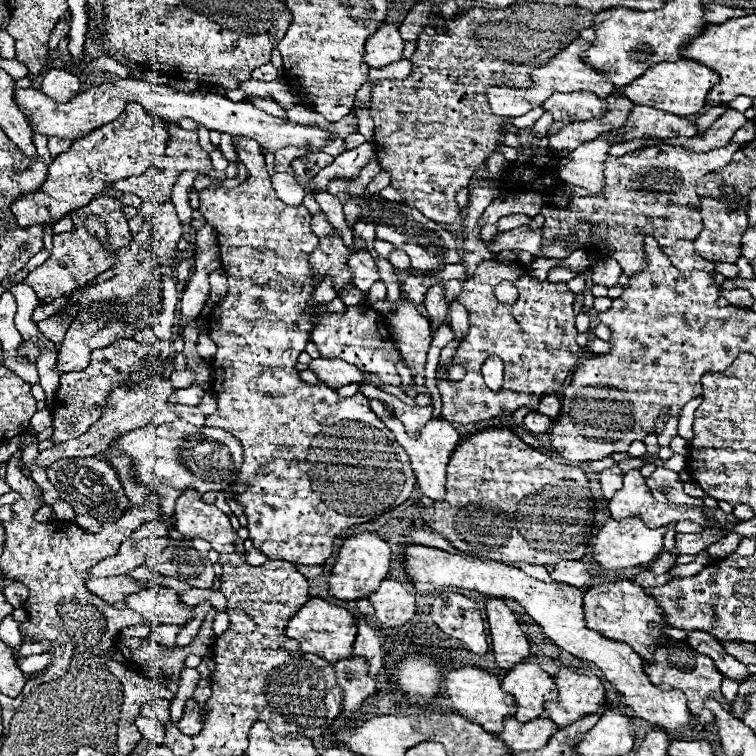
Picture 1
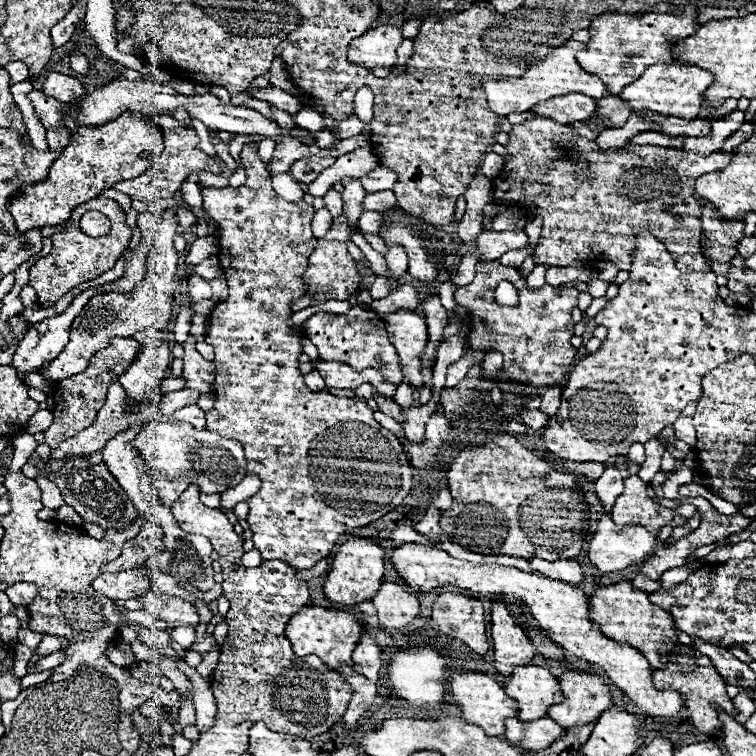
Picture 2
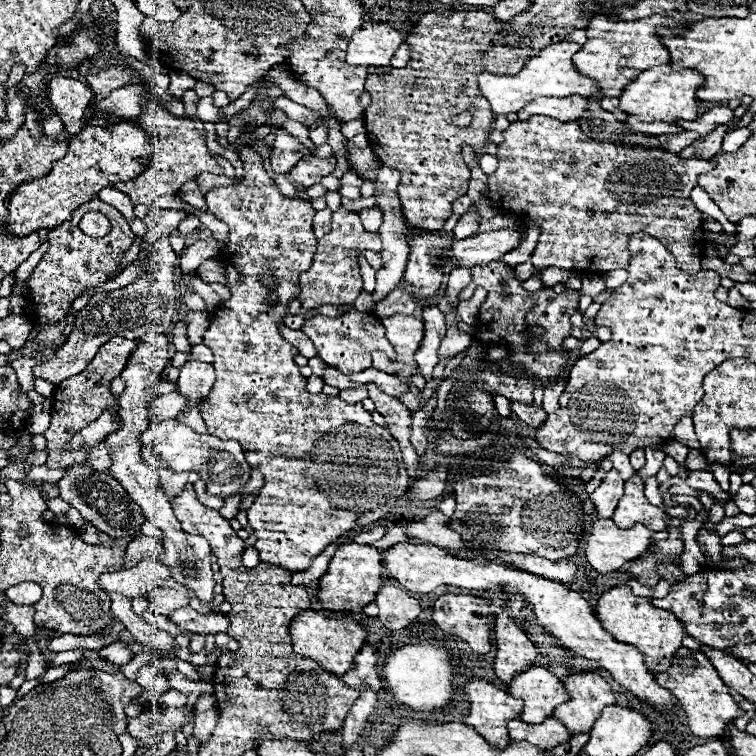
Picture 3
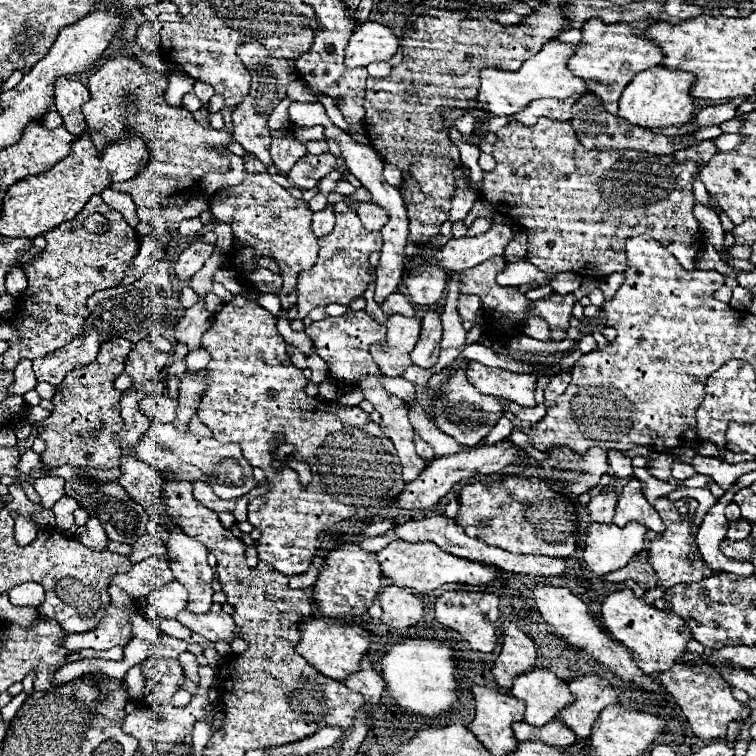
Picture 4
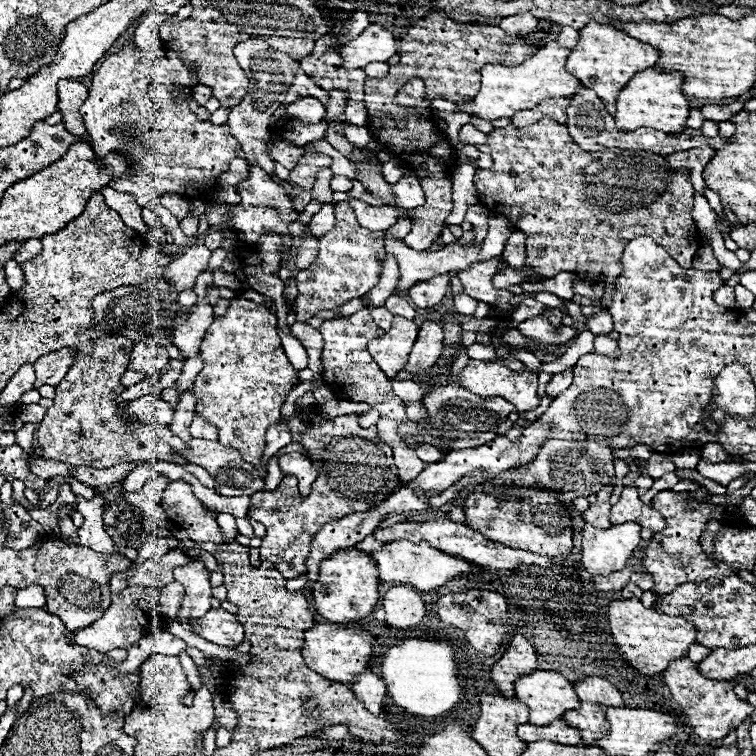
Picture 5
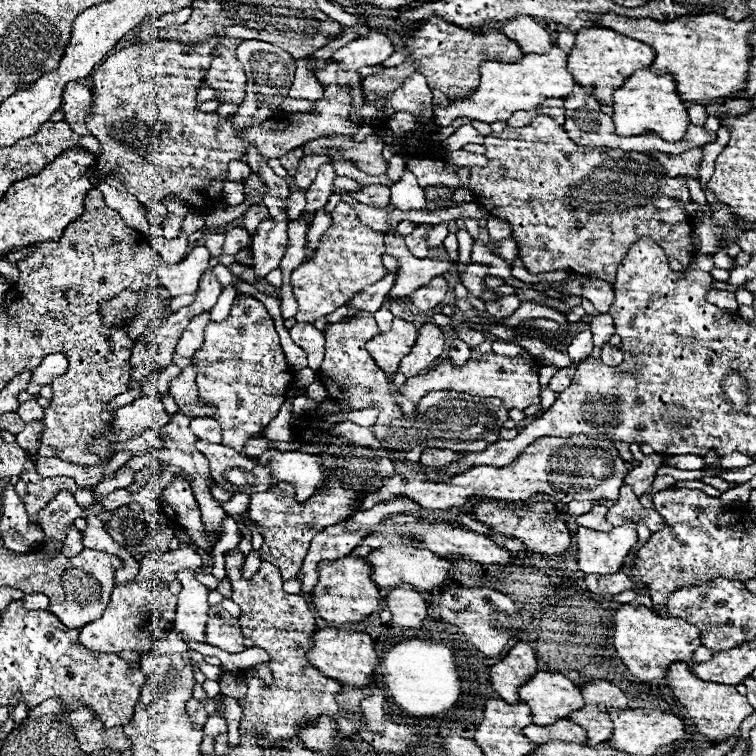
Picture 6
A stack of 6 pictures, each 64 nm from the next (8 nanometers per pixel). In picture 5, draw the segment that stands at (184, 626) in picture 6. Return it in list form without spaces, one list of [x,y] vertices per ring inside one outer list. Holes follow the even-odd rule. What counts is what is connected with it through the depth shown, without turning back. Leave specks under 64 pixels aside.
[[[178,540],[178,550],[184,550],[188,556],[188,562],[184,566],[174,568],[174,578],[184,586],[184,600],[182,608],[178,612],[178,622],[186,618],[200,618],[210,610],[210,598],[212,598],[212,586],[210,586],[210,572],[204,566],[200,558],[198,548],[188,548],[184,542]]]

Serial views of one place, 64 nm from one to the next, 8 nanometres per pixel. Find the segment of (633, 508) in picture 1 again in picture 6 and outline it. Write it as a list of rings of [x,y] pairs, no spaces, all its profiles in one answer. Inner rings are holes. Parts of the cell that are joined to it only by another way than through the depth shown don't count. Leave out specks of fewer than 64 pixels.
[[[622,486],[620,488],[620,498],[618,502],[608,510],[606,520],[612,526],[622,526],[626,522],[636,522],[636,524],[646,524],[652,532],[660,532],[664,528],[662,516],[654,508],[644,508],[638,502],[638,496],[632,492],[632,486]]]

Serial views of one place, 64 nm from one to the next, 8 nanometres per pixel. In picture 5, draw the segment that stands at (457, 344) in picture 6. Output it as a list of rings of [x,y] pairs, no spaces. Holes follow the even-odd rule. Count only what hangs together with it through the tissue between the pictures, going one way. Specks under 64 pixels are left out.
[[[460,348],[452,360],[452,380],[450,384],[446,384],[444,388],[434,388],[432,392],[426,394],[424,398],[424,408],[428,410],[428,418],[424,422],[424,428],[416,426],[414,422],[406,422],[398,428],[398,432],[406,438],[406,442],[410,446],[416,446],[416,444],[434,444],[434,446],[446,446],[450,450],[460,450],[460,448],[478,448],[490,440],[494,440],[494,434],[496,434],[496,428],[508,418],[510,412],[516,412],[514,404],[508,402],[508,400],[502,400],[502,398],[496,398],[496,396],[490,396],[490,398],[484,398],[484,396],[478,396],[466,388],[462,388],[458,384],[458,376],[462,372],[462,368],[466,368],[468,364],[468,356],[466,356],[466,350]]]

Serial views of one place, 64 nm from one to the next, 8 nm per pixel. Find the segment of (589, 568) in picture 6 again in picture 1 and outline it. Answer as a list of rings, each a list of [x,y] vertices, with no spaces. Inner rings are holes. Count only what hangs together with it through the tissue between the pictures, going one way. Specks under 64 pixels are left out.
[[[638,516],[626,518],[626,520],[612,520],[608,518],[604,526],[600,528],[596,542],[594,542],[594,558],[602,564],[606,570],[618,570],[618,568],[634,568],[634,566],[648,566],[654,562],[662,550],[664,550],[664,534],[668,532],[670,524],[660,528],[648,528]]]

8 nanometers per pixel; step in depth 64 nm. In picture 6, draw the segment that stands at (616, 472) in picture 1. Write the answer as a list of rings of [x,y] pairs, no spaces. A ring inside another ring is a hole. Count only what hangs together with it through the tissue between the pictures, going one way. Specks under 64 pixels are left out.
[[[596,504],[590,512],[586,512],[586,514],[582,514],[582,516],[578,516],[576,518],[576,522],[580,524],[580,526],[586,526],[586,528],[594,528],[594,530],[610,530],[612,526],[606,522],[606,512],[608,512],[608,508],[606,506],[602,506],[602,504]]]

